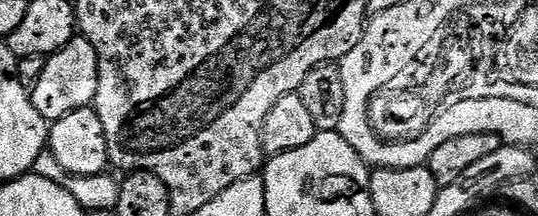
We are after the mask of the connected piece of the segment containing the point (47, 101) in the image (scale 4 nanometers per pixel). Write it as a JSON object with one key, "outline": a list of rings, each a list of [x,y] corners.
{"outline":[[[76,35],[60,51],[45,58],[41,65],[42,70],[30,89],[30,101],[45,121],[53,123],[68,115],[68,111],[93,106],[98,86],[98,60],[96,47],[92,47],[86,37]]]}

